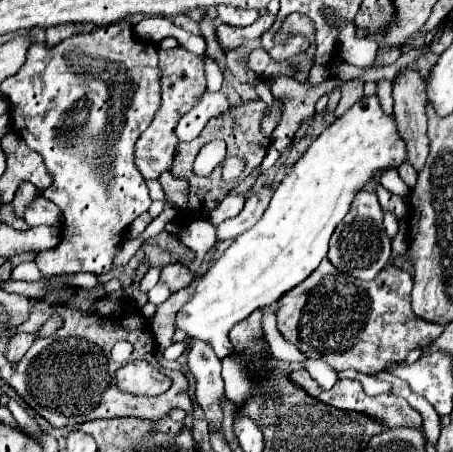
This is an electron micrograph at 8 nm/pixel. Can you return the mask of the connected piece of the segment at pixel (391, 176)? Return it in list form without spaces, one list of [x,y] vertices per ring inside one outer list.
[[[386,169],[386,171],[382,171],[380,183],[382,183],[388,191],[392,191],[394,195],[400,195],[400,197],[408,195],[408,191],[410,191],[410,189],[404,185],[404,181],[400,179],[400,175],[398,175],[396,169]]]

